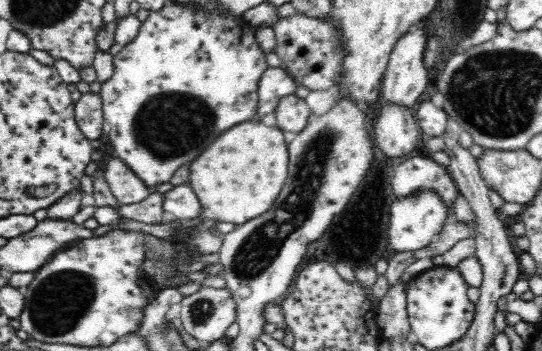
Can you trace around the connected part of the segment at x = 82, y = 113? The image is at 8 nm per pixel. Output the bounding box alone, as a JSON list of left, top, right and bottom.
[75,93,103,140]

